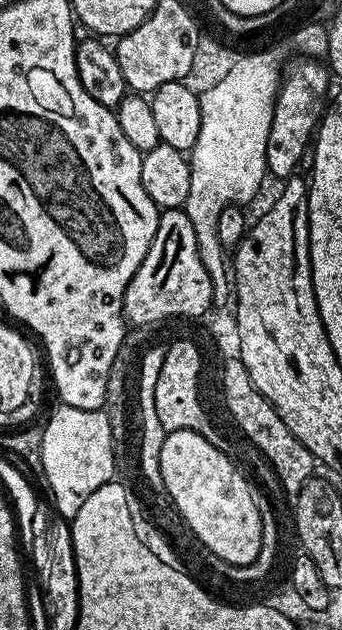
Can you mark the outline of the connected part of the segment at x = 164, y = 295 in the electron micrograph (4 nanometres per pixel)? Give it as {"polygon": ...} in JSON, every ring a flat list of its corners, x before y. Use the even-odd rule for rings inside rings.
{"polygon":[[165,209,157,216,155,237,147,249,147,257,143,257,143,265,131,277,125,294,125,317,130,324,145,327,148,323,161,323,164,319,173,319,176,315,201,315,214,306,211,277,207,277,207,269,203,269,203,261,199,257,199,245,195,241,195,225,191,225,191,217,183,209]]}

